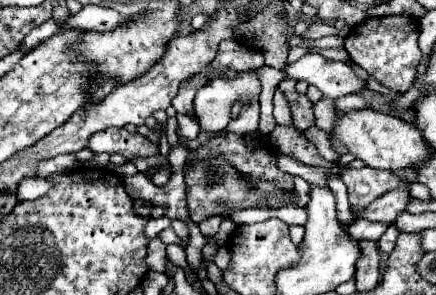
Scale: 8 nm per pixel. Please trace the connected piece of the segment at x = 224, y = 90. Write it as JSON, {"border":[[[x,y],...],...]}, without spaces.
{"border":[[[241,72],[233,80],[215,78],[207,82],[203,88],[197,90],[197,96],[193,100],[195,114],[201,124],[201,132],[225,130],[227,124],[231,122],[231,114],[229,114],[231,106],[237,100],[247,102],[247,106],[253,108],[253,130],[257,130],[259,90],[261,84],[255,72]]]}

